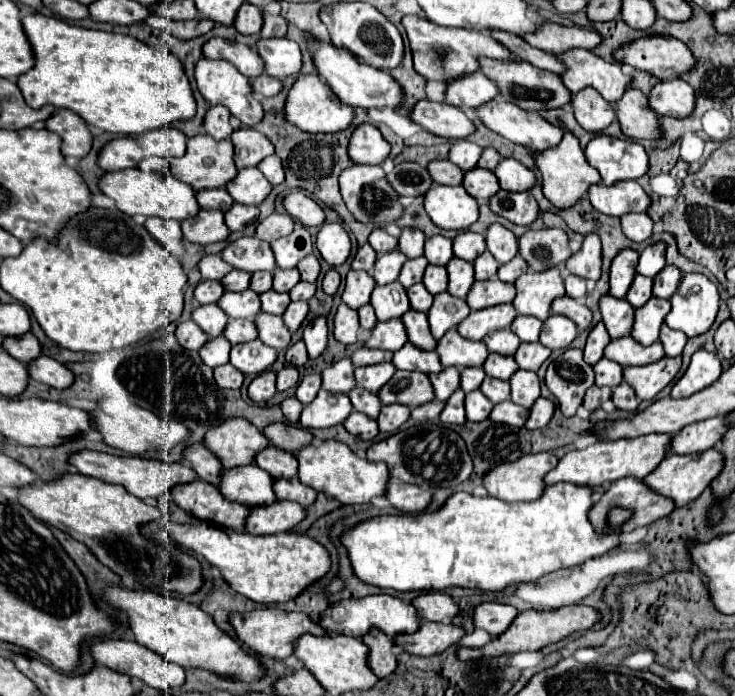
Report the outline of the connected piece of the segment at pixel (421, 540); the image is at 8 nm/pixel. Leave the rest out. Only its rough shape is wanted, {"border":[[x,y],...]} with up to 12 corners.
{"border":[[591,487],[455,493],[343,535],[393,591],[503,591],[619,547]]}

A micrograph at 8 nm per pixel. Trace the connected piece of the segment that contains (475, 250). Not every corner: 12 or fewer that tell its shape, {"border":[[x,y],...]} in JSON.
{"border":[[461,231],[453,239],[455,257],[473,263],[485,251],[485,237]]}

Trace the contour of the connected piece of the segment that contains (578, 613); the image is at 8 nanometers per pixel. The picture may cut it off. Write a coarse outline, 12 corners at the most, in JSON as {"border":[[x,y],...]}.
{"border":[[587,605],[523,611],[481,649],[459,659],[539,651],[575,631],[601,613]]}

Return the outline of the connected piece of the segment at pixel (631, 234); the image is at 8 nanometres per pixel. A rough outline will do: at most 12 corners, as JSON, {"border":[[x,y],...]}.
{"border":[[647,213],[623,215],[623,233],[631,241],[653,235],[653,221]]}

